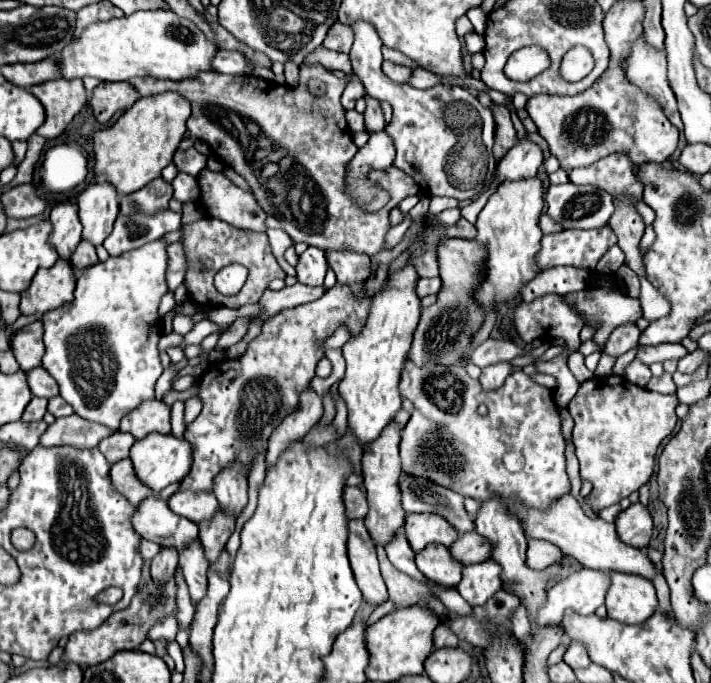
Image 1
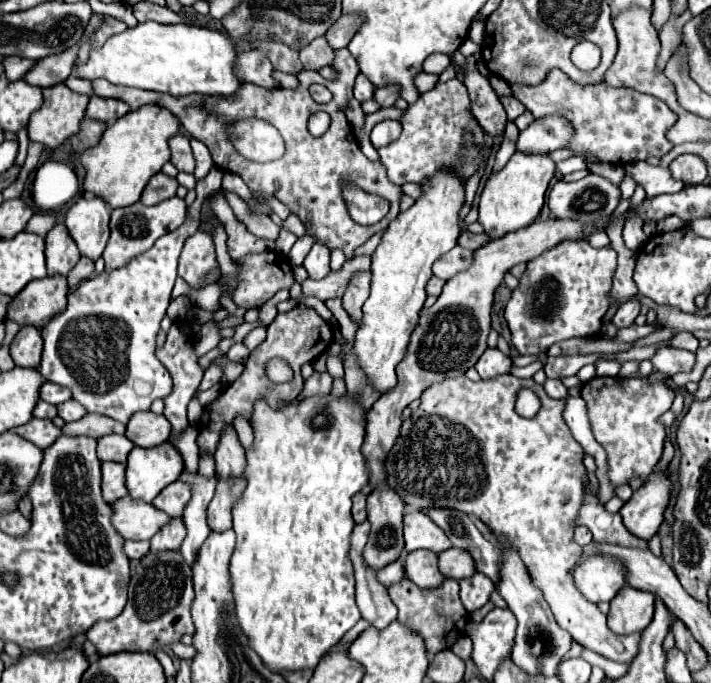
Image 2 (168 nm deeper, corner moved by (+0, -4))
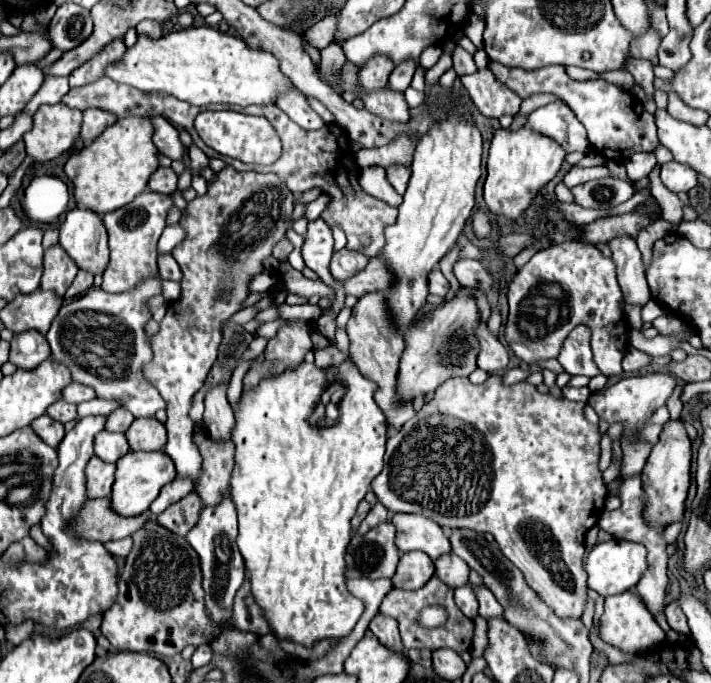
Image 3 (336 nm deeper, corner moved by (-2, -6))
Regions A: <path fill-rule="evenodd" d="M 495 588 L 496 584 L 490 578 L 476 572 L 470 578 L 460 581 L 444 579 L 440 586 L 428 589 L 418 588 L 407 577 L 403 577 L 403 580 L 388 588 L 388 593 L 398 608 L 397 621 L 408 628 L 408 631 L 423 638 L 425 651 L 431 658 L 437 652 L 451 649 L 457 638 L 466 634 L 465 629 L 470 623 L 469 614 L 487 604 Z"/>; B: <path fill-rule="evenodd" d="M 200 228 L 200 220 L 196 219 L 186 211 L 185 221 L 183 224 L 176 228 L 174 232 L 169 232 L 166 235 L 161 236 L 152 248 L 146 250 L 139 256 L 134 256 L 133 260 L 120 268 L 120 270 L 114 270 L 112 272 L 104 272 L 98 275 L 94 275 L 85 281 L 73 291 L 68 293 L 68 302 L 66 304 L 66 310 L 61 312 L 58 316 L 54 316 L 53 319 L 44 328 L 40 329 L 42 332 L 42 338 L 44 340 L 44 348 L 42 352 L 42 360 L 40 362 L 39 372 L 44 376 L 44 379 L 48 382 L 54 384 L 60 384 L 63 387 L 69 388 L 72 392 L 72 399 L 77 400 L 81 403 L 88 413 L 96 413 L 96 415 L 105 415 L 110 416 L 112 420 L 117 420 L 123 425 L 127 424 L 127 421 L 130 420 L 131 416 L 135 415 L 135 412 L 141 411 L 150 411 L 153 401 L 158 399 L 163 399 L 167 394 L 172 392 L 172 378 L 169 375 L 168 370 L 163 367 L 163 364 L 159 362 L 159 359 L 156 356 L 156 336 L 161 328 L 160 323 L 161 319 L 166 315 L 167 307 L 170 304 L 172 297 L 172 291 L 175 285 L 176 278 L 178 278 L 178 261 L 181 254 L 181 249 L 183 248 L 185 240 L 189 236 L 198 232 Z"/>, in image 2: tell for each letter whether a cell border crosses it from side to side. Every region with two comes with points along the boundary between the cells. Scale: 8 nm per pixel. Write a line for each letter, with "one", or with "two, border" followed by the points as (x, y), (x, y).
A: two, border (459, 581), (460, 602), (469, 613)
B: one

